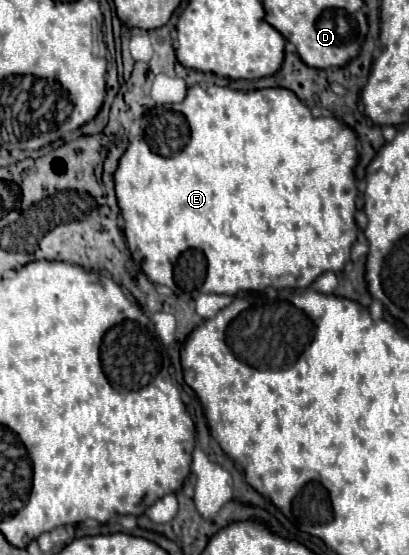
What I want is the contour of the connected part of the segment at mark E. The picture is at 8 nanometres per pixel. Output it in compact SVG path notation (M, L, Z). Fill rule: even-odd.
M192 86L186 94L186 98L180 102L180 104L172 104L172 106L164 106L164 112L162 112L162 106L156 106L152 108L150 112L144 114L142 122L140 122L140 132L130 140L130 146L126 148L126 152L122 154L120 162L118 162L118 168L116 168L116 176L114 176L114 184L116 184L116 200L120 204L120 214L124 218L124 236L126 236L126 244L128 244L128 250L130 250L130 256L132 260L142 268L142 272L154 282L154 284L162 284L166 288L170 288L178 298L198 298L200 294L226 294L226 296L234 296L238 292L246 292L246 290L254 290L254 292L262 292L266 288L272 288L274 286L274 280L276 280L276 288L292 288L292 290L304 290L308 288L320 274L324 272L340 272L344 262L350 258L350 248L356 240L356 222L354 222L354 212L356 212L356 184L354 184L354 176L352 176L352 166L356 164L356 134L346 126L342 124L340 120L336 120L334 116L326 116L326 118L312 118L310 114L310 108L300 102L296 98L294 92L286 90L286 88L264 88L264 90L254 90L254 92L238 92L238 90L232 90L232 88L220 88L220 86L208 86L208 90L200 88L200 86Z

